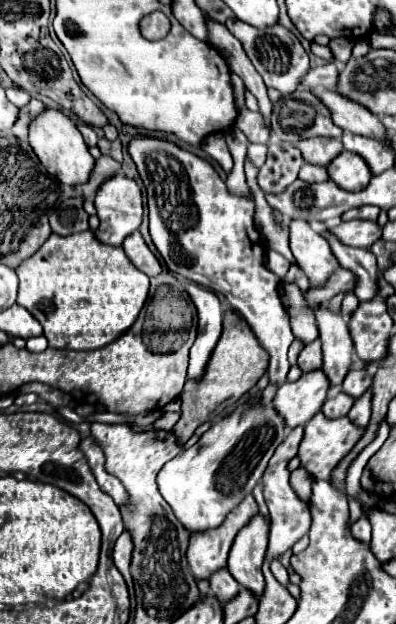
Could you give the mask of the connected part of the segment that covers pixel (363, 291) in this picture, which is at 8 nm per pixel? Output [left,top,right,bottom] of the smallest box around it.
[321,231,379,301]

